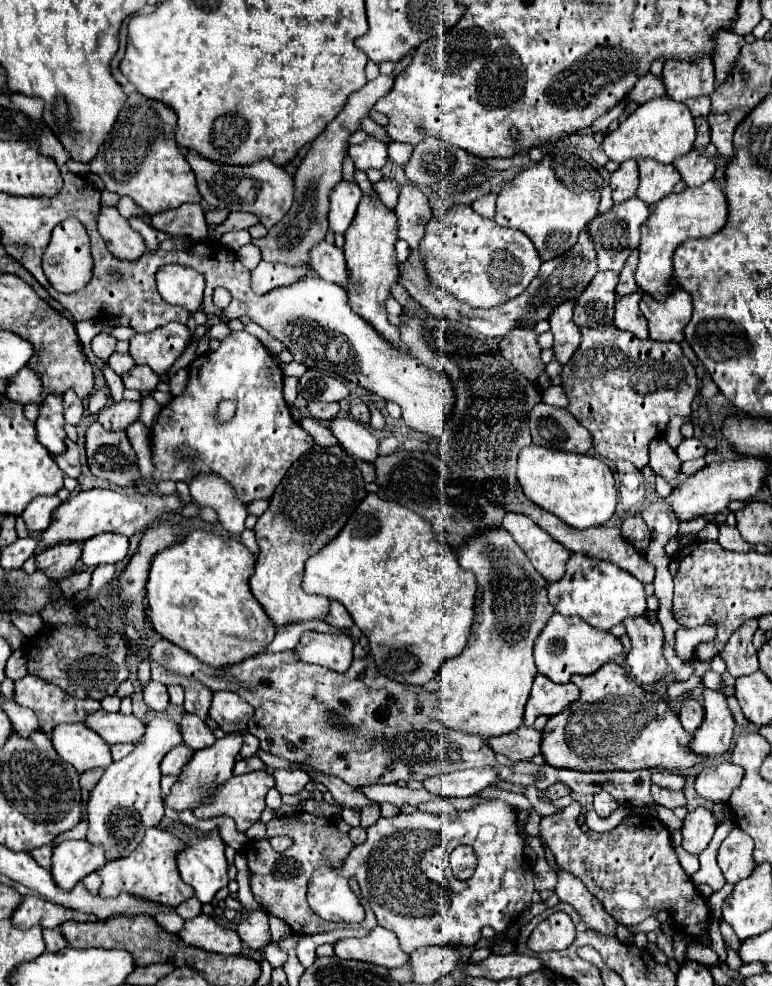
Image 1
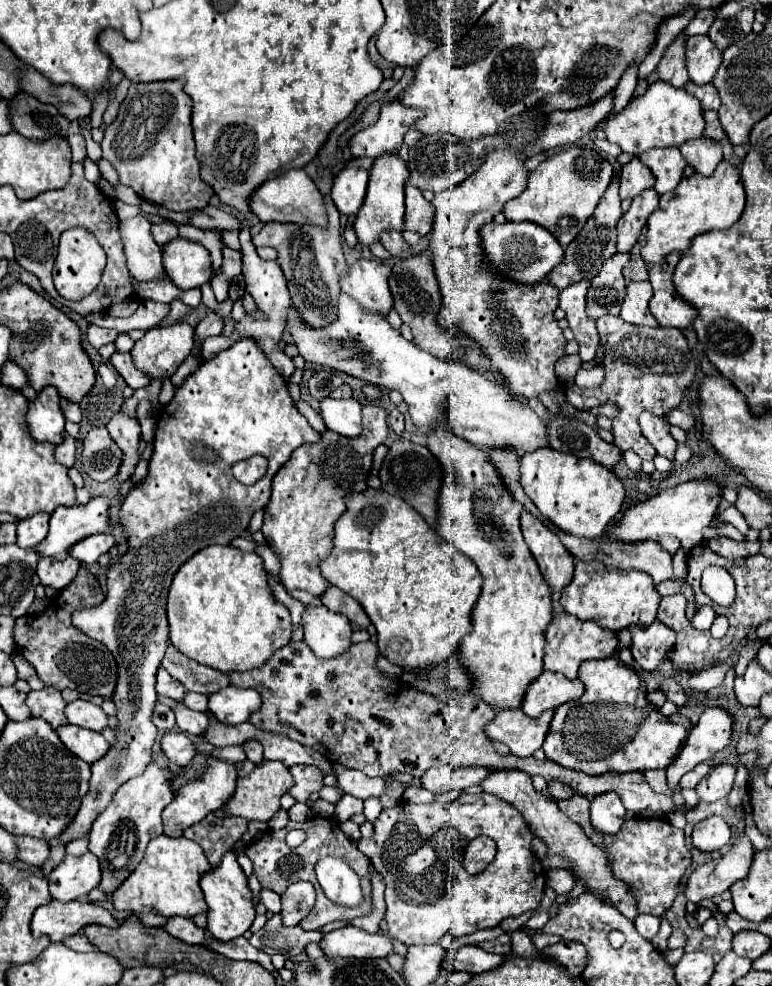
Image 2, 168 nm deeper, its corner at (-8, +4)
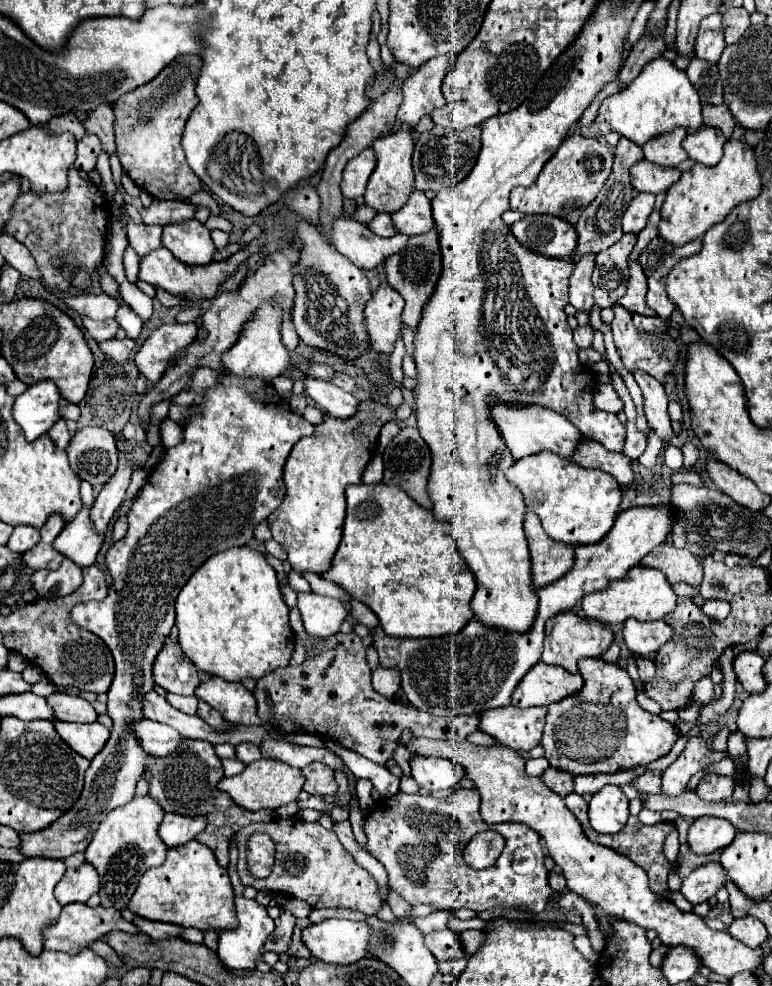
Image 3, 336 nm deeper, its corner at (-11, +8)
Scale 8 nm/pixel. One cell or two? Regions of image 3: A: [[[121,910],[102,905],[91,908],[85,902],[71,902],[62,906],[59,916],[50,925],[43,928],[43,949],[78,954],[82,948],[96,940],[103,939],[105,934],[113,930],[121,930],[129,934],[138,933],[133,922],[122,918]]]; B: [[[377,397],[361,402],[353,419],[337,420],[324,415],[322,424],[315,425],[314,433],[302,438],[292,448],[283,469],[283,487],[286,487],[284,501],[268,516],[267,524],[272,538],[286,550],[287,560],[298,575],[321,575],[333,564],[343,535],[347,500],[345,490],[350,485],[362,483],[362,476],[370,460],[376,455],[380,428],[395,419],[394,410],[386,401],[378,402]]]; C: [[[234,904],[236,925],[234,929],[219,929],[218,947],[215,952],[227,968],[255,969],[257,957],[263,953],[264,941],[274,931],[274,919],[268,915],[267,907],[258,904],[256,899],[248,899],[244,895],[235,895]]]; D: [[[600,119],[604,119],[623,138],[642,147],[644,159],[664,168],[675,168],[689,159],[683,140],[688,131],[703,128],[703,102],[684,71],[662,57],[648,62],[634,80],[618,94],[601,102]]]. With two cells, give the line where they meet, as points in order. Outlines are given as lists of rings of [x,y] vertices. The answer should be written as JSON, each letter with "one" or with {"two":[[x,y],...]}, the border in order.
{"A":"one","B":"one","C":"one","D":{"two":[[687,131],[679,126],[667,134],[656,135],[642,147]]}}

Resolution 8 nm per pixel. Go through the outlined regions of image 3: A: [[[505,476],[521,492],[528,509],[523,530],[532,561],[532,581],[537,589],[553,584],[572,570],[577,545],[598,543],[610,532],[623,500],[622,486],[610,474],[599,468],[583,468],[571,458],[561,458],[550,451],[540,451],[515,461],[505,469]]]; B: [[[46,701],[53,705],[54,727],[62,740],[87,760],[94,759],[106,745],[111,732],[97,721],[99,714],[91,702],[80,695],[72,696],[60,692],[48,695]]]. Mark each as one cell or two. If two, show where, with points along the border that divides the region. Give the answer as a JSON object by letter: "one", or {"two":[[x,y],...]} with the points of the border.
{"A":{"two":[[528,510],[533,511],[538,516],[543,529],[551,537],[575,546]]},"B":{"two":[[55,720],[61,719],[75,722],[96,721]]}}

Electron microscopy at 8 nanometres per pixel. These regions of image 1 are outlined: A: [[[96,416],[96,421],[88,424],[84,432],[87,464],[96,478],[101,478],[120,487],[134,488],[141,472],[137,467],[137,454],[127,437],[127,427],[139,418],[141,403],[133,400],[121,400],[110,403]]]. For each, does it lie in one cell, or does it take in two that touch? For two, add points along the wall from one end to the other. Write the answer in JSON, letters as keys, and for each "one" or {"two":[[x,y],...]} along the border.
{"A":{"two":[[96,421],[107,430],[125,429]]}}

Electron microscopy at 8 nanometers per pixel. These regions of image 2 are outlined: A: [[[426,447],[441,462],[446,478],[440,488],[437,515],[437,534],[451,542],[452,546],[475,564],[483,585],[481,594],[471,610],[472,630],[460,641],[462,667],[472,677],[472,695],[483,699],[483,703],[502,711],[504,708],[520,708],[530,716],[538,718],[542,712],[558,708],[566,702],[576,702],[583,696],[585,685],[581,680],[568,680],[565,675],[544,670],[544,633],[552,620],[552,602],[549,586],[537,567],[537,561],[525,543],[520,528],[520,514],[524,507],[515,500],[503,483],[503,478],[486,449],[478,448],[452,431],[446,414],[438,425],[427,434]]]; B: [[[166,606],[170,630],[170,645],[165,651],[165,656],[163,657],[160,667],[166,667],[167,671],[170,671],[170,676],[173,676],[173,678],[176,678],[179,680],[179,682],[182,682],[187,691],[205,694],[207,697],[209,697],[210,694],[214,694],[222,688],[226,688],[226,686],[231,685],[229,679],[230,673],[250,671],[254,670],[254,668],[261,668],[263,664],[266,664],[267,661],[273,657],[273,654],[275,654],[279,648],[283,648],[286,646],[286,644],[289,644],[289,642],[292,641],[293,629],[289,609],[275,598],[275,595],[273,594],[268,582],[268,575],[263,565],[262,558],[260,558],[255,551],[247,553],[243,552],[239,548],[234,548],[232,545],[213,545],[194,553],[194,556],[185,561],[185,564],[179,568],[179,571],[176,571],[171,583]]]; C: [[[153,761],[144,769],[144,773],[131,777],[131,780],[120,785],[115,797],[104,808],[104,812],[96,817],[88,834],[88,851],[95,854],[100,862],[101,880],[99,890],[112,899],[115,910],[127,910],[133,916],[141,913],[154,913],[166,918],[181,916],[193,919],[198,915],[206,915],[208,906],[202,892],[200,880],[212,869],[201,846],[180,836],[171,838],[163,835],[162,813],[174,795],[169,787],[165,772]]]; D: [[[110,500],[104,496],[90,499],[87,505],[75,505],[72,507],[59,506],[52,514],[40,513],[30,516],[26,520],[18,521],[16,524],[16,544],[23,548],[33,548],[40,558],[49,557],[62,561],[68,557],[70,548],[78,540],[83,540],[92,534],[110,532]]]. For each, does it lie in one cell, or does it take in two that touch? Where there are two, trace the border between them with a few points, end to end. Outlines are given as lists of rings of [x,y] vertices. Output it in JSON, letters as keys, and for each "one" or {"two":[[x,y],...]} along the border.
{"A":{"two":[[543,668],[526,688],[522,696],[521,707]]},"B":{"two":[[170,645],[173,645],[186,657],[190,657],[202,665],[218,669],[228,675]]},"C":{"two":[[162,834],[155,836],[147,843],[142,860],[114,890],[112,898]]},"D":{"two":[[50,515],[48,517],[46,536],[33,548]]}}

